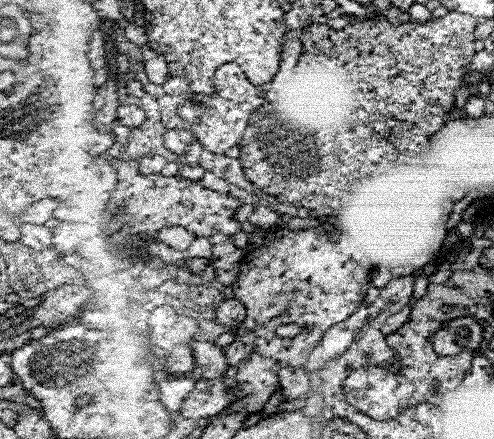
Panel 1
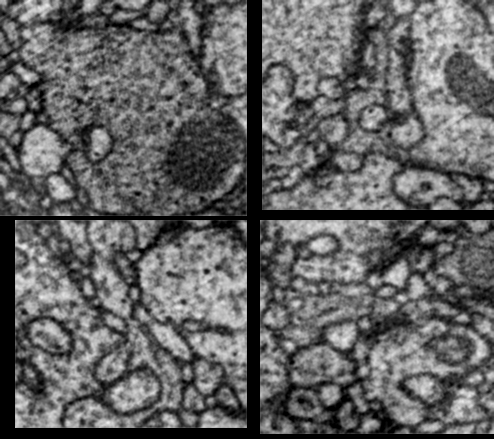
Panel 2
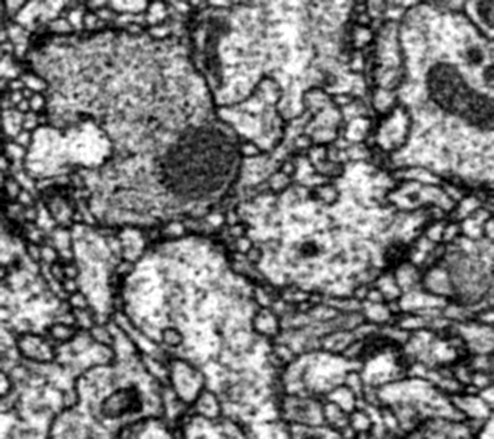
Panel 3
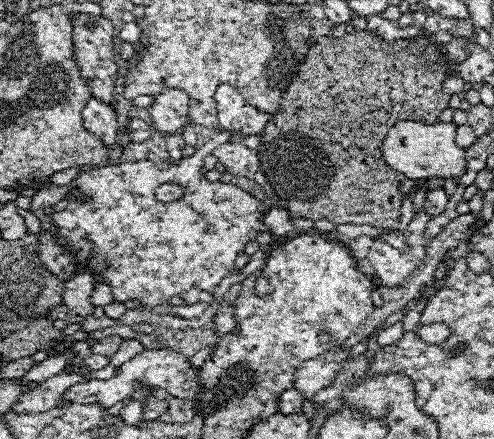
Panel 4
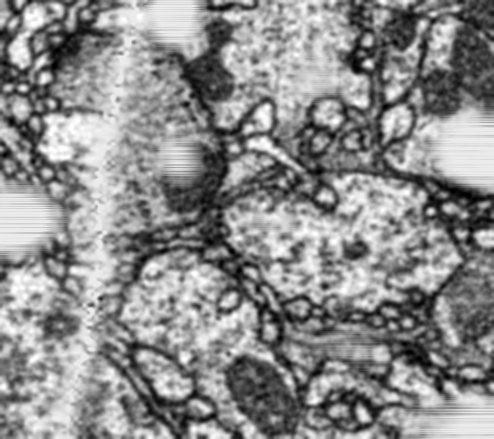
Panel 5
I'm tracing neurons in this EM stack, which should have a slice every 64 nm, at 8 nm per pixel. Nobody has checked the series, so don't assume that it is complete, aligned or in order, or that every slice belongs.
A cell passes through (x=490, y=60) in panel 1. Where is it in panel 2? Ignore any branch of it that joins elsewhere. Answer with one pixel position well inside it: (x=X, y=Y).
(x=30, y=79)

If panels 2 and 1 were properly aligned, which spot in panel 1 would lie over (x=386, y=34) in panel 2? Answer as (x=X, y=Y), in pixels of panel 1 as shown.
(x=120, y=34)

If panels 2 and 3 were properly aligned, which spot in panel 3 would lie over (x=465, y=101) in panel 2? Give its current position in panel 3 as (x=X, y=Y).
(x=451, y=111)

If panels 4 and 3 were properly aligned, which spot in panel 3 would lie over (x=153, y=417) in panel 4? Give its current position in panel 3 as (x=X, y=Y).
(x=340, y=417)

